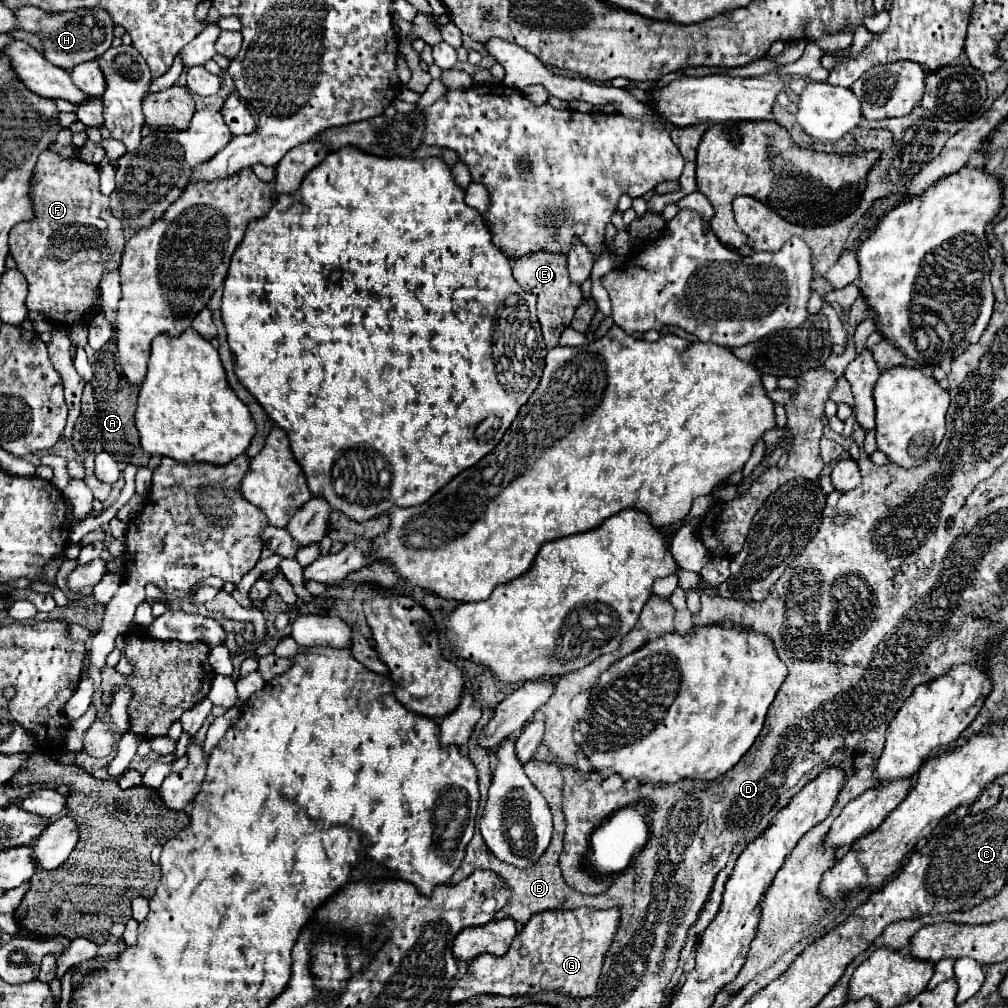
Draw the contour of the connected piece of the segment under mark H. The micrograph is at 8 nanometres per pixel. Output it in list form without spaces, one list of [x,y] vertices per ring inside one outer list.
[[[24,6],[22,10],[16,10],[16,18],[22,30],[34,32],[40,38],[44,38],[42,44],[46,60],[64,70],[72,70],[80,62],[100,58],[114,40],[114,22],[106,8],[82,8],[74,12],[46,14],[44,10],[38,10],[34,6]]]

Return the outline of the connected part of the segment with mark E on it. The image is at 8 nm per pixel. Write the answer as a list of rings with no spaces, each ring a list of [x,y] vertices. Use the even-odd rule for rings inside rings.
[[[532,254],[532,256],[526,256],[526,258],[512,260],[512,270],[514,270],[516,282],[524,290],[532,292],[538,298],[538,320],[540,320],[540,326],[542,326],[546,346],[548,348],[558,346],[560,334],[564,332],[564,328],[570,326],[570,322],[574,318],[574,310],[582,302],[580,286],[572,284],[570,278],[568,278],[566,258],[562,258],[560,254]]]

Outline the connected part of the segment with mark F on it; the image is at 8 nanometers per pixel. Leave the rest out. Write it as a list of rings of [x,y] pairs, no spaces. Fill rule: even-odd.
[[[44,150],[34,174],[34,220],[10,230],[10,254],[28,280],[28,310],[42,312],[60,326],[70,326],[92,308],[100,276],[118,270],[124,252],[122,222],[112,216],[98,184],[96,166]]]

